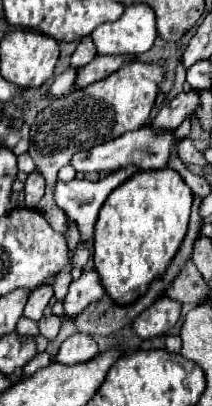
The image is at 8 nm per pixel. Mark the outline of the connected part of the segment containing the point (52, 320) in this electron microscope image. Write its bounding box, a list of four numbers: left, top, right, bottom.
[40,314,62,340]

